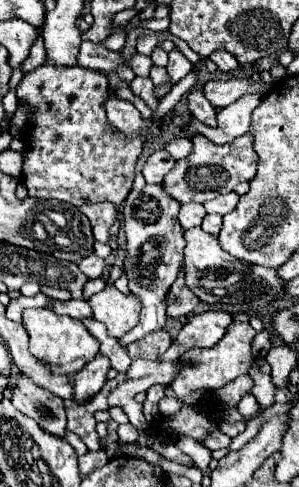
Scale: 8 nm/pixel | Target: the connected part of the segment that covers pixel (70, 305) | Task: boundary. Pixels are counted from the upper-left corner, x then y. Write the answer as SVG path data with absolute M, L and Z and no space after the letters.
M51 298L51 310L55 310L57 314L67 314L71 318L85 318L85 316L91 316L91 308L87 304L87 300L67 300L67 302L61 302L61 300L55 300Z

